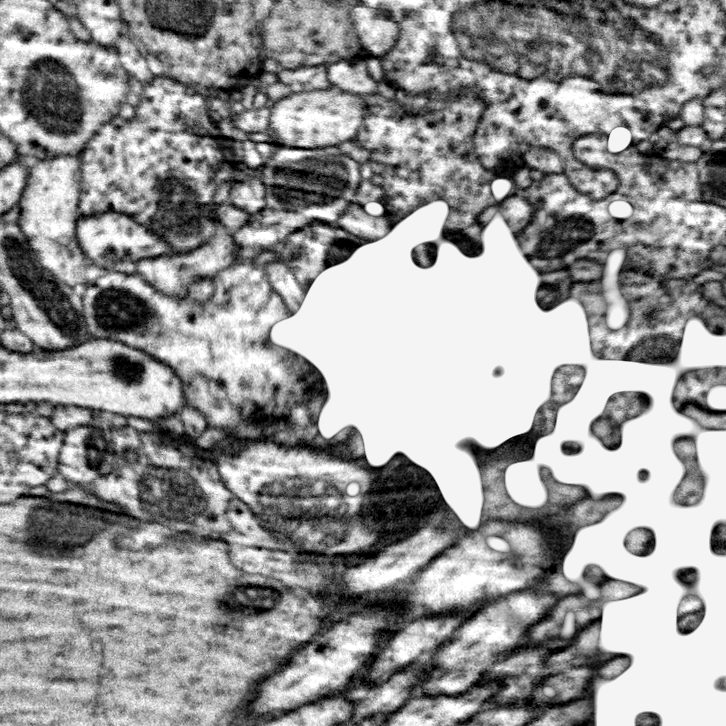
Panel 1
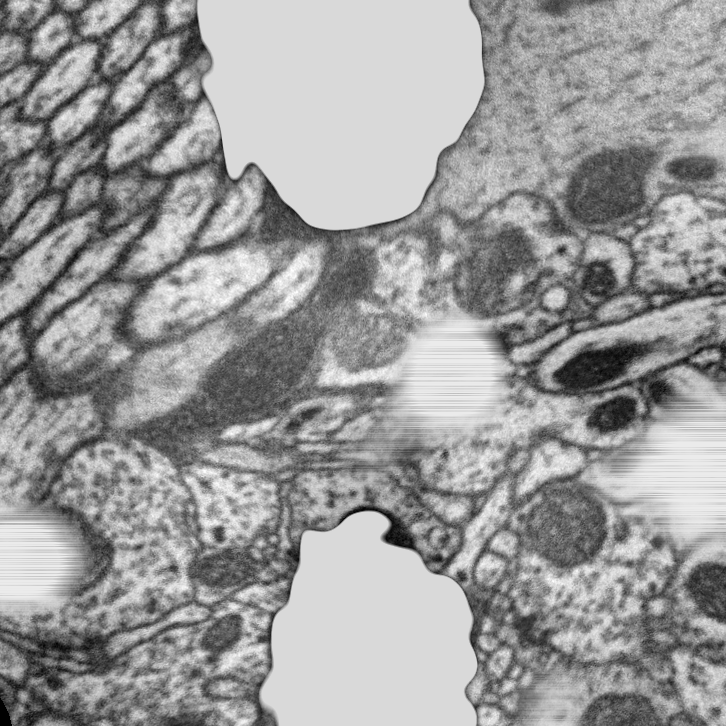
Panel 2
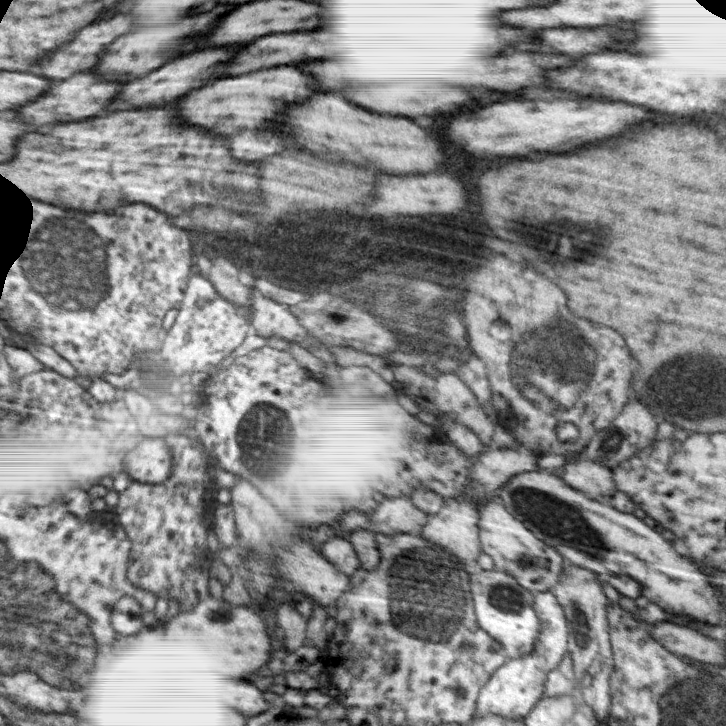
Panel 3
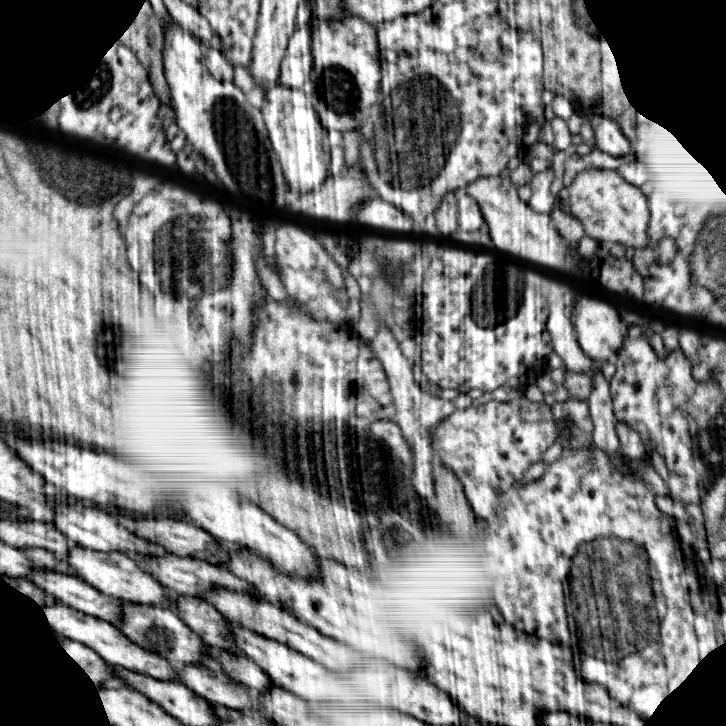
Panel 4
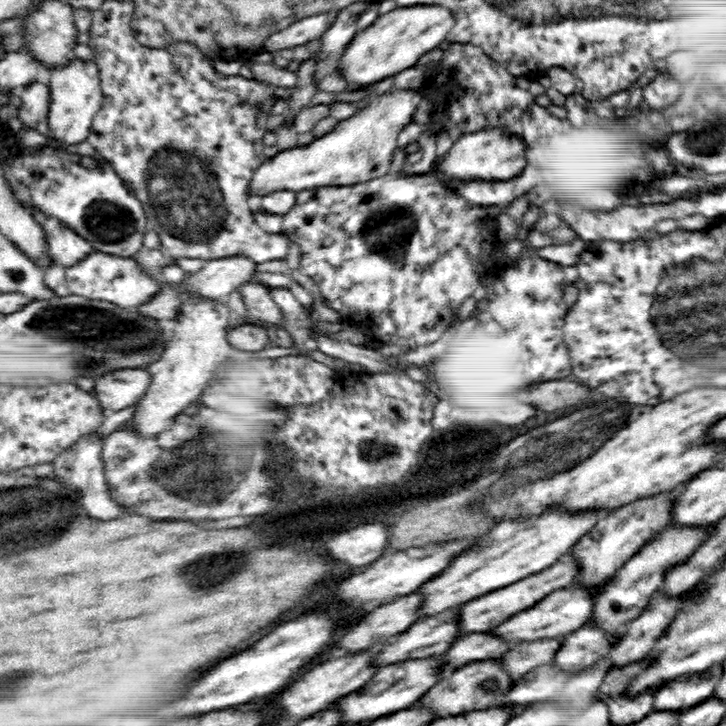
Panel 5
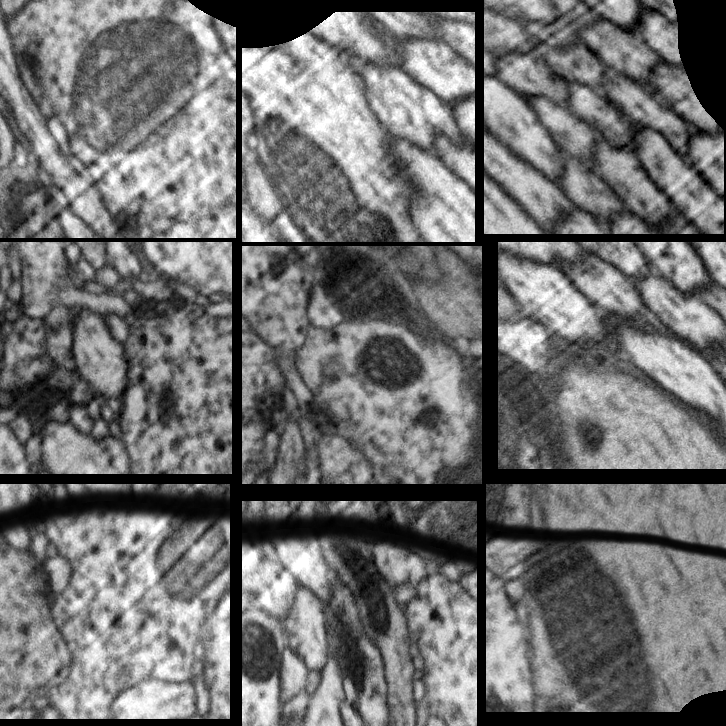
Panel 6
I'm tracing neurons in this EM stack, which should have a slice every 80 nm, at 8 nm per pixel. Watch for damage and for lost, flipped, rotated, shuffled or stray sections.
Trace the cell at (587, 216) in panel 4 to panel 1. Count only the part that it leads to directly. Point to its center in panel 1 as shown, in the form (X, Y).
(307, 120)

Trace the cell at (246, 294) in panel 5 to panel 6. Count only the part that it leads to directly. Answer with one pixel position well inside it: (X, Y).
(292, 454)

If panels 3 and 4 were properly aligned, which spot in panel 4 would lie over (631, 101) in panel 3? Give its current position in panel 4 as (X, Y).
(44, 477)

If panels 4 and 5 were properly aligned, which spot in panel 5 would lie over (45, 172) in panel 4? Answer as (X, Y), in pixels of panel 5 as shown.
(10, 547)

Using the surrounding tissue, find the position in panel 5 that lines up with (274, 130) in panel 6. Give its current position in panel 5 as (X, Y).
(616, 418)

